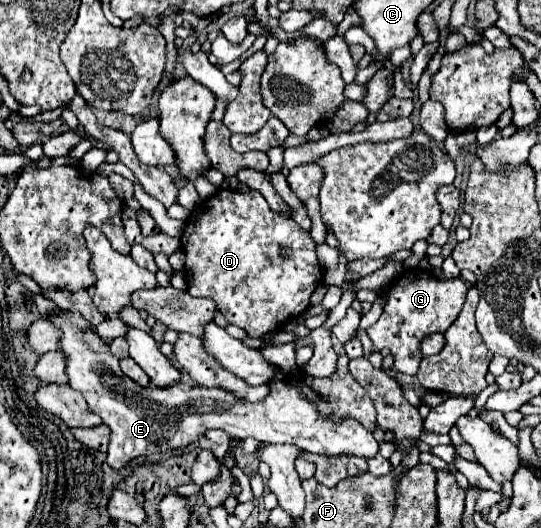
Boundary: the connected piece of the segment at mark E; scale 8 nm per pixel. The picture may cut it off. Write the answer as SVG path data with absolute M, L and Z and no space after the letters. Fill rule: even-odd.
M64 312L62 316L50 316L50 320L64 332L60 350L68 358L66 372L70 376L70 386L84 394L90 410L96 412L112 430L106 458L112 470L120 470L136 458L178 452L212 428L222 428L240 440L252 436L258 442L268 444L296 444L302 450L320 456L354 454L372 458L378 454L378 442L362 424L354 418L334 424L334 420L322 416L282 372L274 378L268 396L260 402L238 400L238 396L230 396L230 392L222 392L222 388L142 388L120 370L118 358L100 340L100 336L90 330L90 322L86 322L80 314ZM84 328L88 328L88 332L82 332Z

